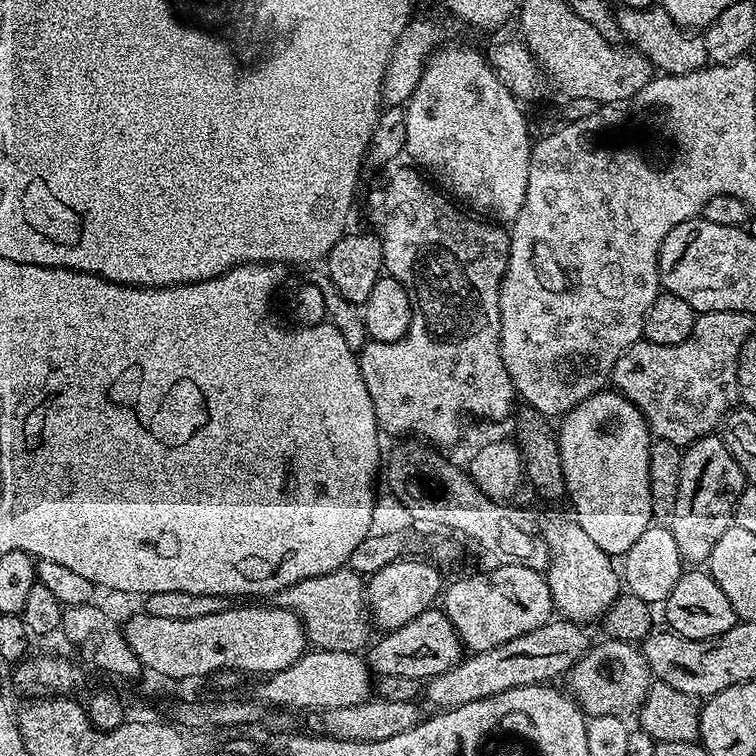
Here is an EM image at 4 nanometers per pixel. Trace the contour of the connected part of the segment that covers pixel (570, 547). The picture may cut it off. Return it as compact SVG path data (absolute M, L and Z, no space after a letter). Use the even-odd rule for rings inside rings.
M552 512L542 520L544 545L548 548L546 579L552 603L561 617L573 622L599 621L604 611L622 595L622 576L613 557L597 546L571 515Z

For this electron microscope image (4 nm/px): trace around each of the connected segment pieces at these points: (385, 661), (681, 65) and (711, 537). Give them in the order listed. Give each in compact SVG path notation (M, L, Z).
M436 606L428 607L401 628L389 631L380 637L382 637L381 640L377 639L366 652L369 669L377 677L401 675L424 682L450 670L466 652L464 645L460 642L460 635L454 630L450 618Z
M663 6L650 8L620 8L616 12L618 26L623 39L637 52L642 53L657 73L665 76L678 76L681 72L693 72L708 67L710 61L706 54L703 35L681 28L666 14Z
M719 435L704 436L683 449L678 498L674 502L670 527L674 542L678 542L678 550L689 565L700 566L707 562L718 538L733 527L736 503L745 487L742 466L734 462Z

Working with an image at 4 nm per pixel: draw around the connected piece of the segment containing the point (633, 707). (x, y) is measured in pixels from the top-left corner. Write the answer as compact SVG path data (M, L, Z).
M604 638L601 641L601 644L593 643L589 647L587 654L566 673L566 681L568 680L568 685L566 685L567 691L572 699L580 705L580 709L584 711L585 717L627 717L629 715L628 712L635 713L644 705L644 699L654 682L652 671L646 662L643 651L635 643L611 638Z

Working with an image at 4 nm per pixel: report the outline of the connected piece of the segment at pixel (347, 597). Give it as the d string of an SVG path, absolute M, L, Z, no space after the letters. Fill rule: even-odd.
M347 566L318 578L294 582L294 586L286 586L275 594L274 604L275 607L290 610L300 619L307 643L321 652L359 653L367 649L373 639L374 624L370 619L365 577Z

